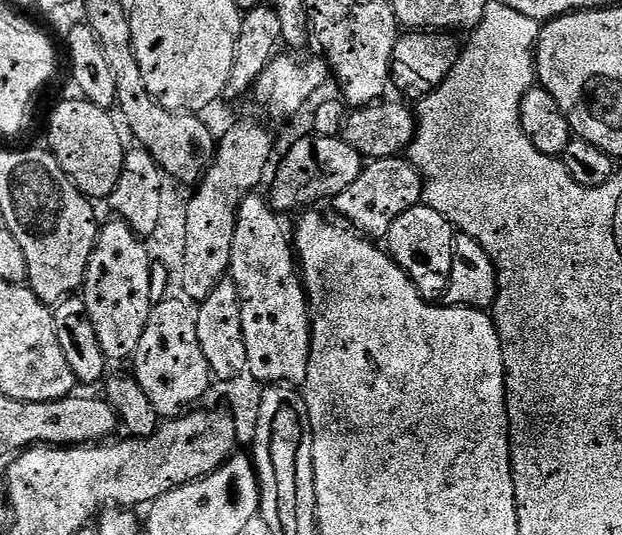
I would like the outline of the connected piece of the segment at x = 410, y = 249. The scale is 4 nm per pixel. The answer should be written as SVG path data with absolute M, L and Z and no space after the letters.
M426 205L411 207L389 229L385 240L386 250L391 260L396 263L411 279L422 299L439 301L448 294L451 286L451 274L455 264L455 245L457 232L455 226L437 209Z

